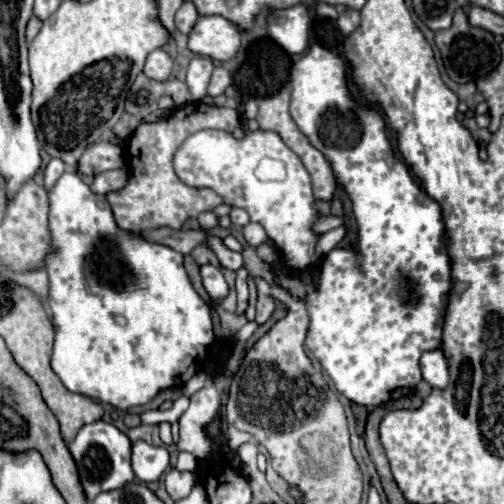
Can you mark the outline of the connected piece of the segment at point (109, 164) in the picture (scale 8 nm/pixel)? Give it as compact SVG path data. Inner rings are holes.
M103 140L103 142L97 142L93 146L89 146L83 156L79 158L79 172L81 176L97 176L105 170L115 170L115 168L121 168L125 160L125 150Z

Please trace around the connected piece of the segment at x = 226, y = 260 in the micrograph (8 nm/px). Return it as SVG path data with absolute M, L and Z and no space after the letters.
M211 238L211 240L207 240L207 244L213 248L213 252L217 254L217 258L219 258L219 262L221 262L221 266L223 268L227 268L227 270L239 270L241 268L241 254L239 252L231 252L231 250L227 250L223 244L221 244L221 238Z

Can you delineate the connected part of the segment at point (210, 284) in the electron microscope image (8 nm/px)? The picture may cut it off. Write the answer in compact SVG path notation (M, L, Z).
M205 264L205 266L201 266L201 278L203 278L203 286L205 286L207 294L213 300L227 298L229 286L225 282L225 276L223 276L223 270L221 268L217 268L213 264Z

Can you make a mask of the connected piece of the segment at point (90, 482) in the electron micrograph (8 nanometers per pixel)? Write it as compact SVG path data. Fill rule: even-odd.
M97 420L97 422L83 426L79 430L77 438L69 444L69 450L75 458L79 478L81 478L83 490L89 500L93 500L101 492L121 488L123 484L127 484L135 478L135 474L131 470L131 440L127 438L127 434L123 434L113 424Z

